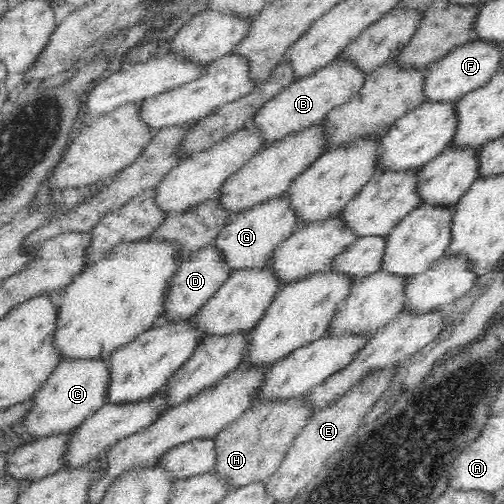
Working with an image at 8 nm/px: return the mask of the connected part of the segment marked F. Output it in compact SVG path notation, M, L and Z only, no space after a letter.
M472 39L451 50L446 56L431 63L422 71L424 78L424 102L453 104L465 94L486 86L499 68L500 43L482 42Z

